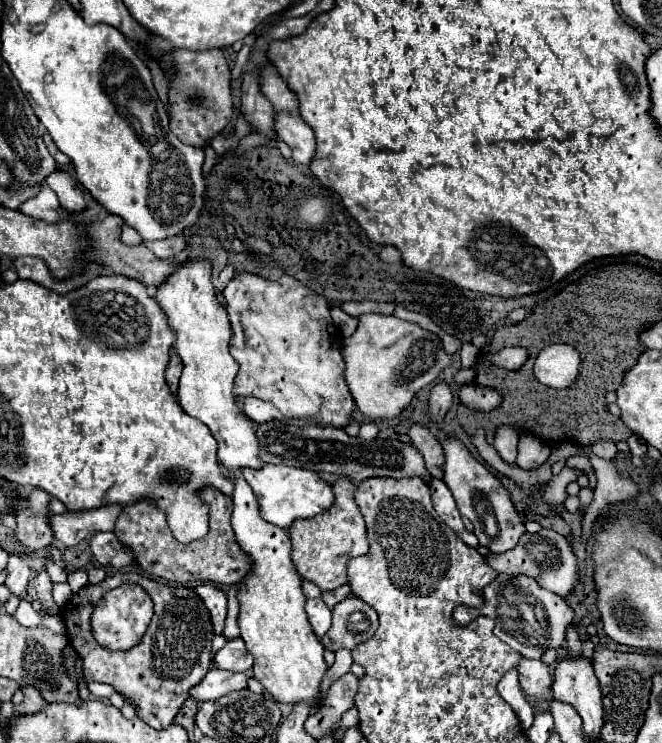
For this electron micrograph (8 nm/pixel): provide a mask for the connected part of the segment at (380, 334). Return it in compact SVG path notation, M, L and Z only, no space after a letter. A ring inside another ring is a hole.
M359 315L357 319L357 331L341 345L345 383L357 409L367 415L367 419L375 423L395 419L409 407L421 387L429 385L439 371L449 367L451 355L443 351L439 337L431 331L397 319L395 315Z

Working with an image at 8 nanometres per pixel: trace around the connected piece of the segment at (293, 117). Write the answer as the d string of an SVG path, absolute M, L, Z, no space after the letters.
M275 111L273 123L279 139L293 149L293 161L309 165L315 155L315 137L303 117L289 111Z

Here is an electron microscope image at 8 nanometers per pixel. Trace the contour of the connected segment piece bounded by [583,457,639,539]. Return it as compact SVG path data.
M593 457L591 465L595 469L597 485L595 485L595 493L593 493L593 503L585 511L585 517L583 517L583 539L591 537L593 523L601 515L605 505L609 505L613 501L633 501L639 495L639 485L633 483L631 479L623 477L617 471L613 459Z

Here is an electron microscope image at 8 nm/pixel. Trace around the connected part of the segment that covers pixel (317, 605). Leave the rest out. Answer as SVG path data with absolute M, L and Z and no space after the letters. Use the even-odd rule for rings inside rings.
M317 597L317 599L307 599L305 613L307 613L307 619L309 619L315 635L323 637L331 627L331 609Z

